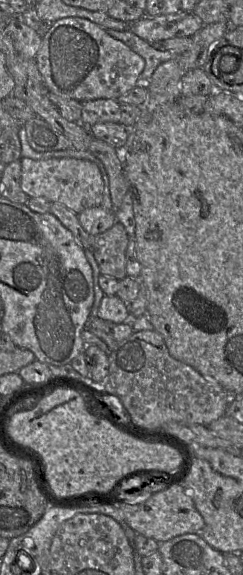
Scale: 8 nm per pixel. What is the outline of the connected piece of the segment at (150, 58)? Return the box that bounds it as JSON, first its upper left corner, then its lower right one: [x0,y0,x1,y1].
[105,30,180,85]

